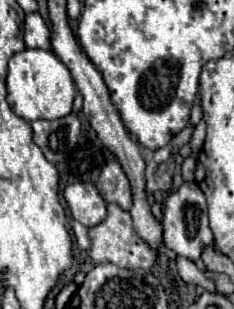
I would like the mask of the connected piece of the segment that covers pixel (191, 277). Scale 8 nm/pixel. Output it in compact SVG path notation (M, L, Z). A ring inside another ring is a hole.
M179 256L177 258L177 268L179 268L179 276L183 278L183 282L195 284L195 286L203 286L207 292L217 292L215 282L209 276L205 276L191 260Z

